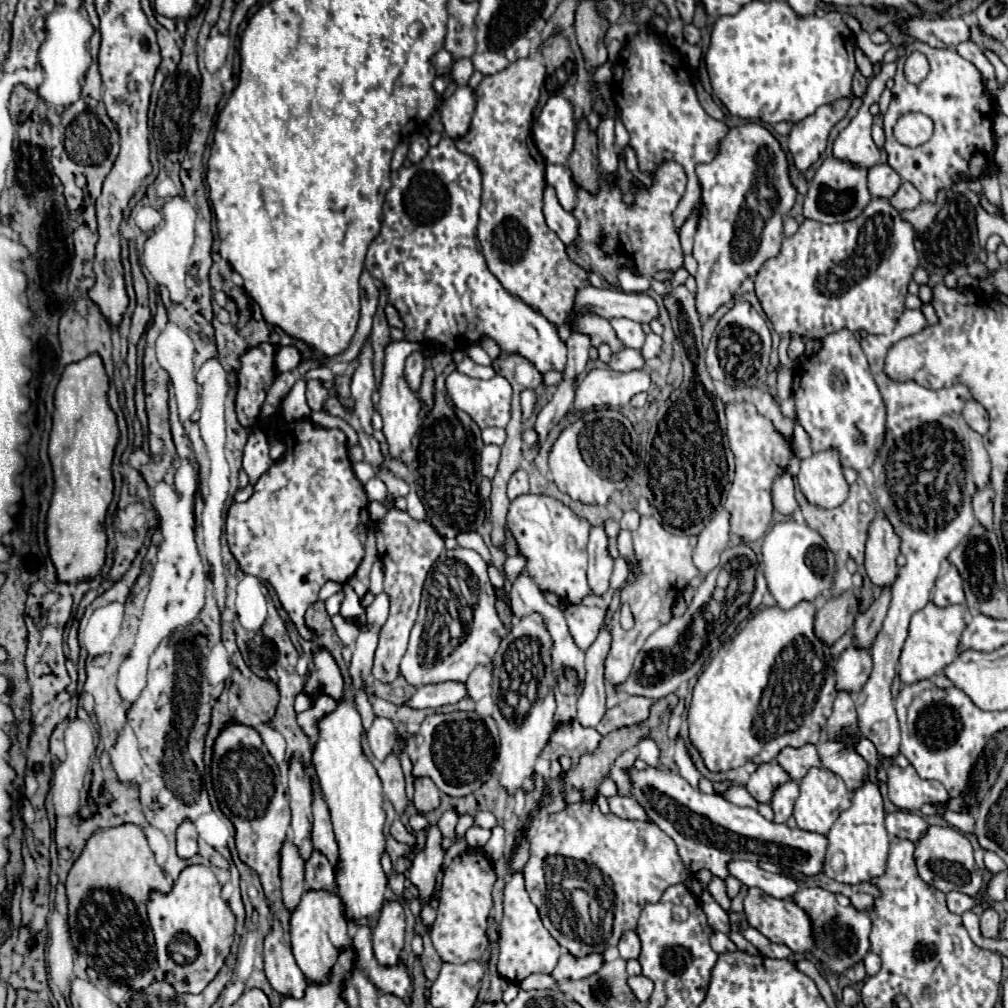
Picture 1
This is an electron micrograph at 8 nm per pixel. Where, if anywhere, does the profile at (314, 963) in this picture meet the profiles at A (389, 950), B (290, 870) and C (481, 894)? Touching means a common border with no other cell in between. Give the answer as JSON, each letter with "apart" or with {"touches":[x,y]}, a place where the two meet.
{"A":"apart","B":{"touches":[299,899]},"C":"apart"}

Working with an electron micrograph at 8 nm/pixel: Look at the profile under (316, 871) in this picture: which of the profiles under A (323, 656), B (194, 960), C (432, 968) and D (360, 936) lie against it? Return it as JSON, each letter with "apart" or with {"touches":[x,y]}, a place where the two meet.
{"A":{"touches":[333,877]},"B":"apart","C":"apart","D":"apart"}

